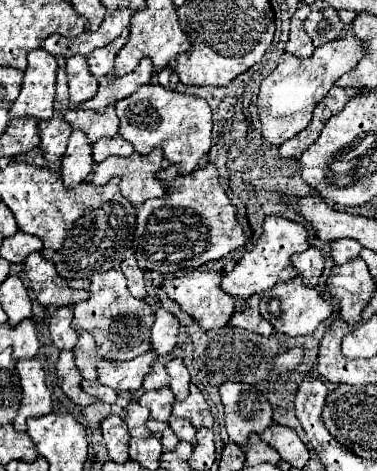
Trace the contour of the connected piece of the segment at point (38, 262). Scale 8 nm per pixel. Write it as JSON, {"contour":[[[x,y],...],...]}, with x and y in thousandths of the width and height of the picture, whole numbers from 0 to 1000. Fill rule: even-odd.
{"contour":[[[85,537],[64,554],[64,575],[80,592],[80,609],[95,626],[95,639],[117,652],[196,652],[212,639],[228,639],[239,622],[228,614],[191,614],[170,588],[149,575],[149,567],[117,550],[106,537]]]}

